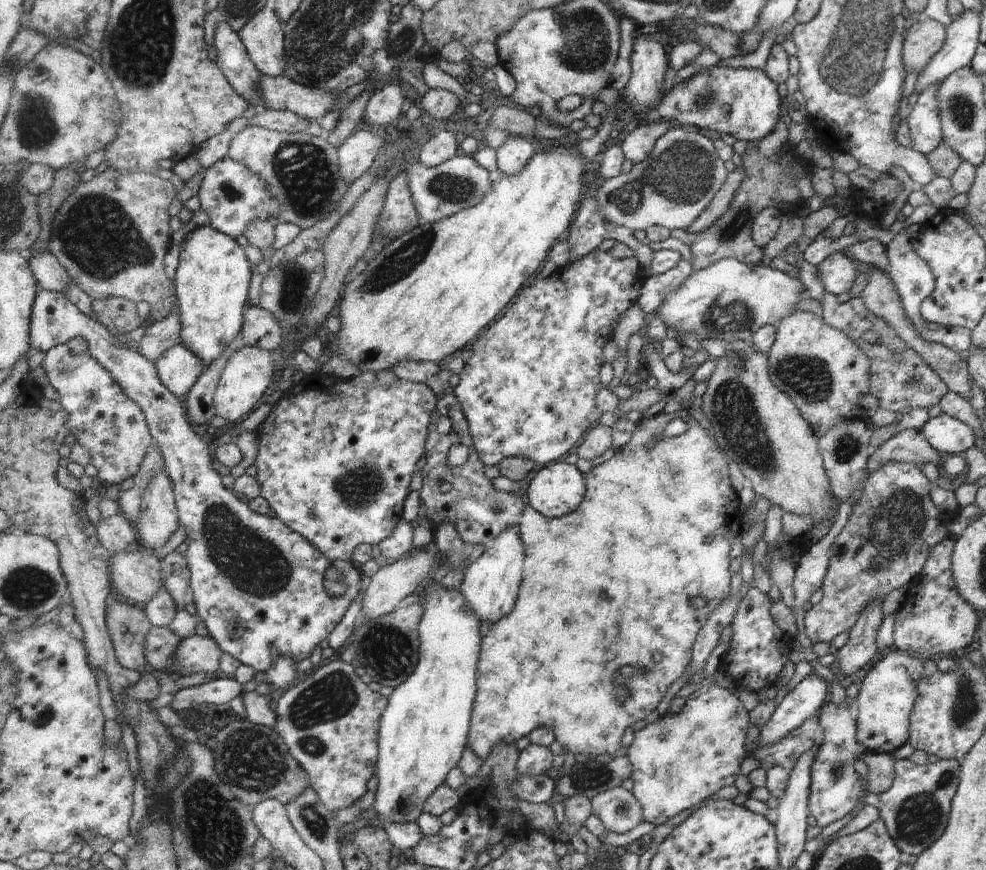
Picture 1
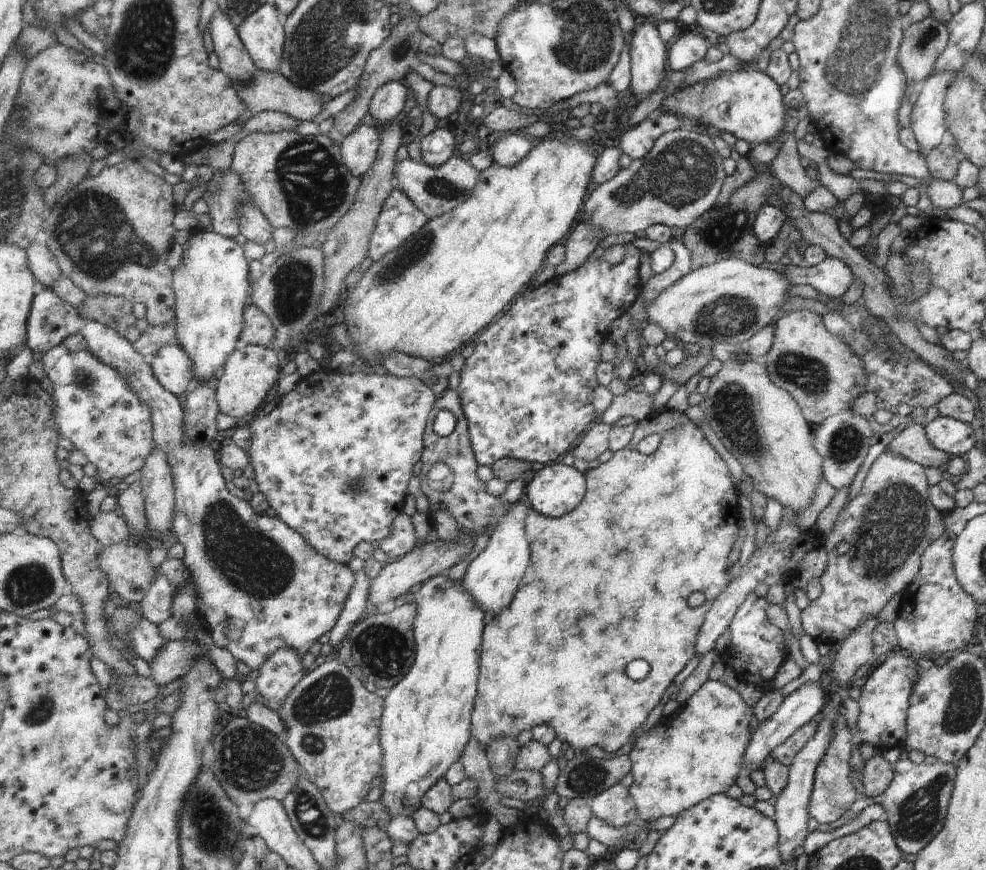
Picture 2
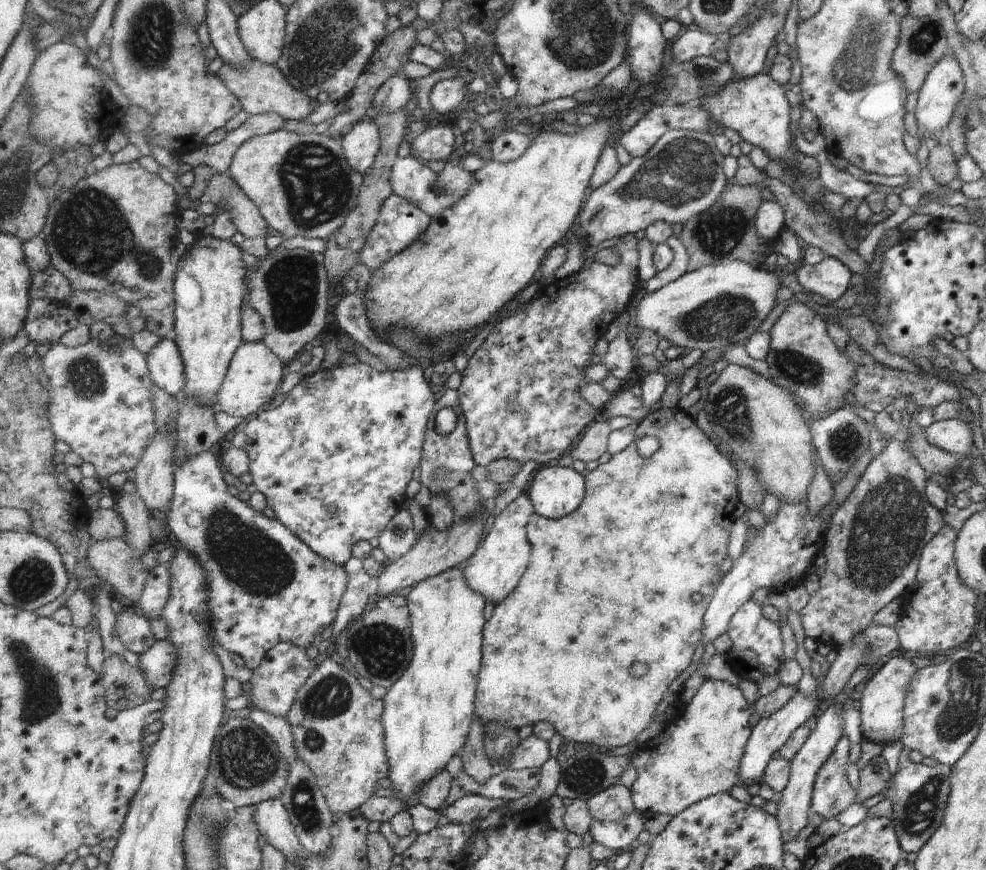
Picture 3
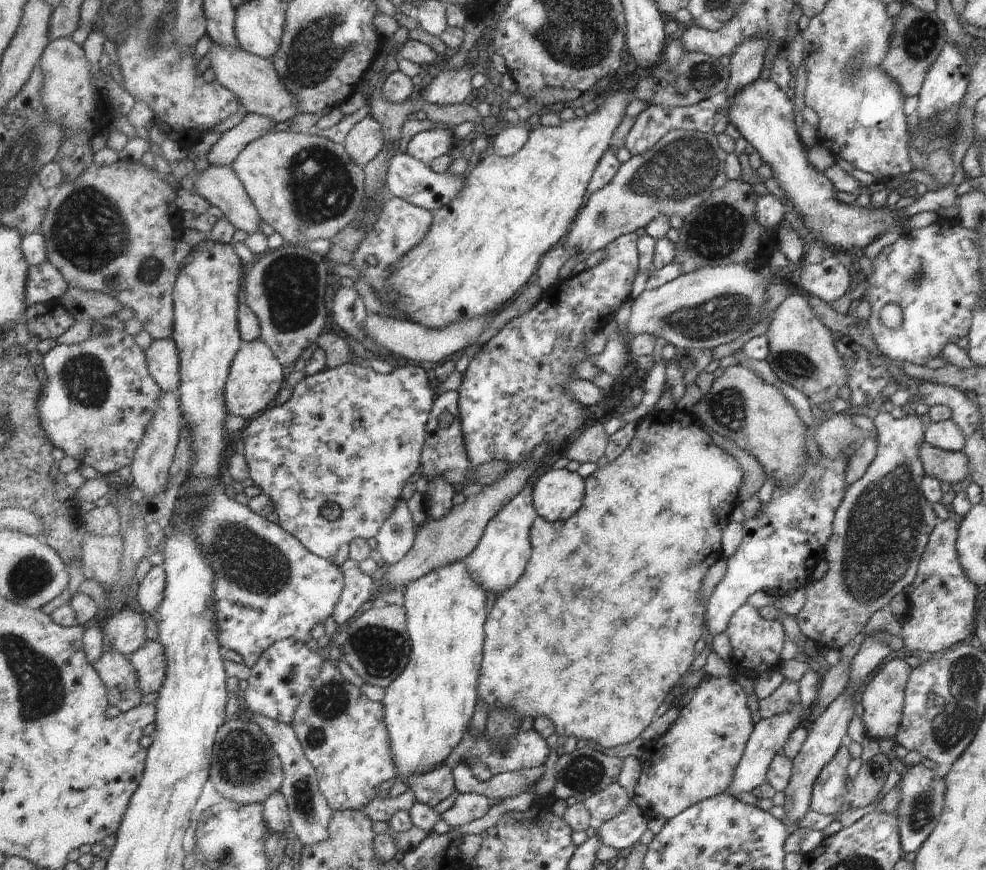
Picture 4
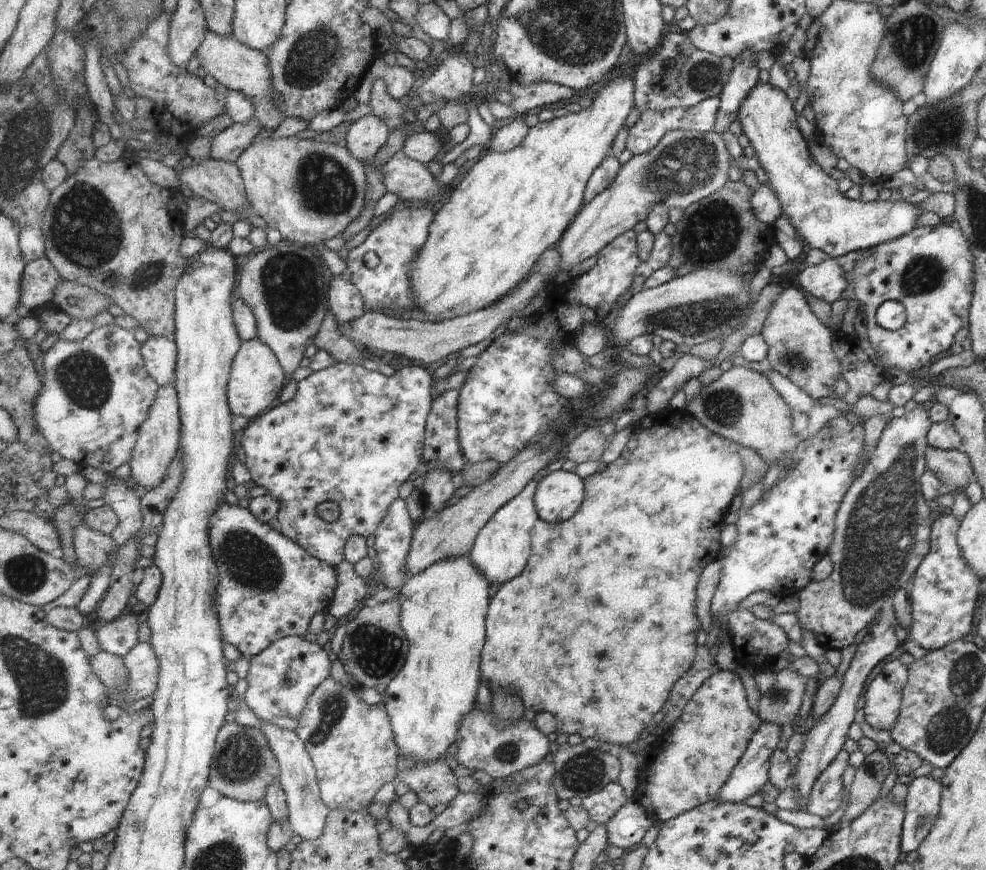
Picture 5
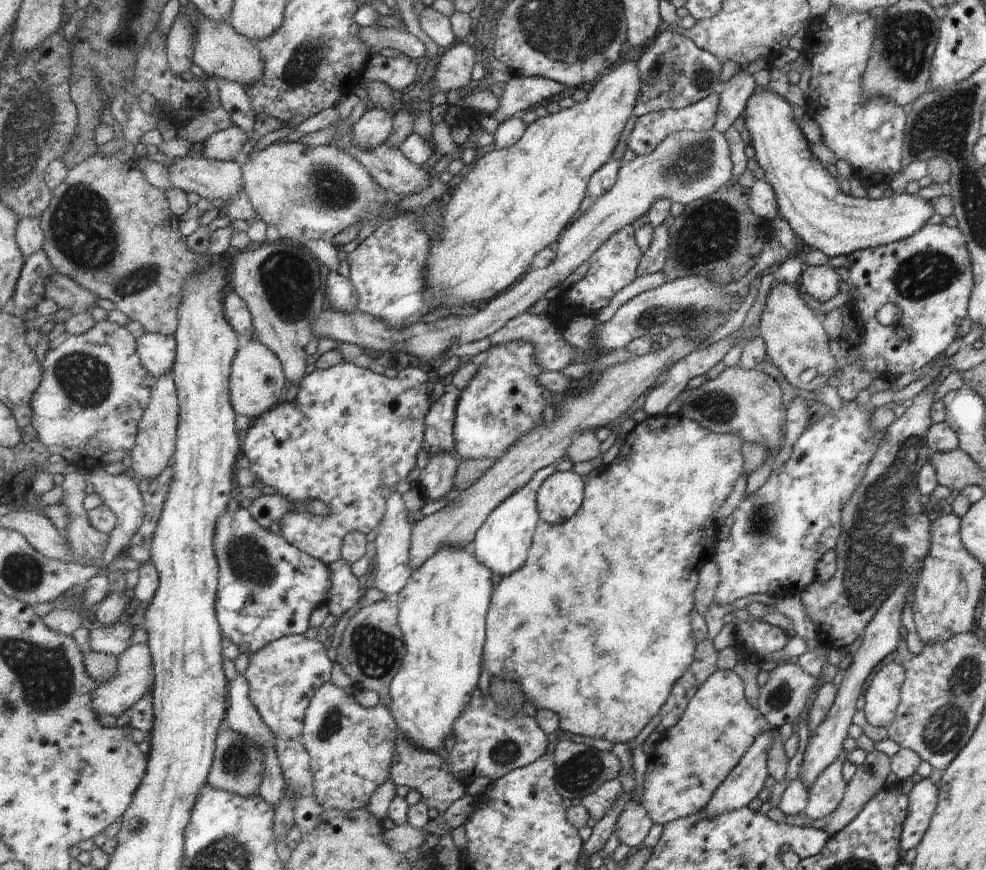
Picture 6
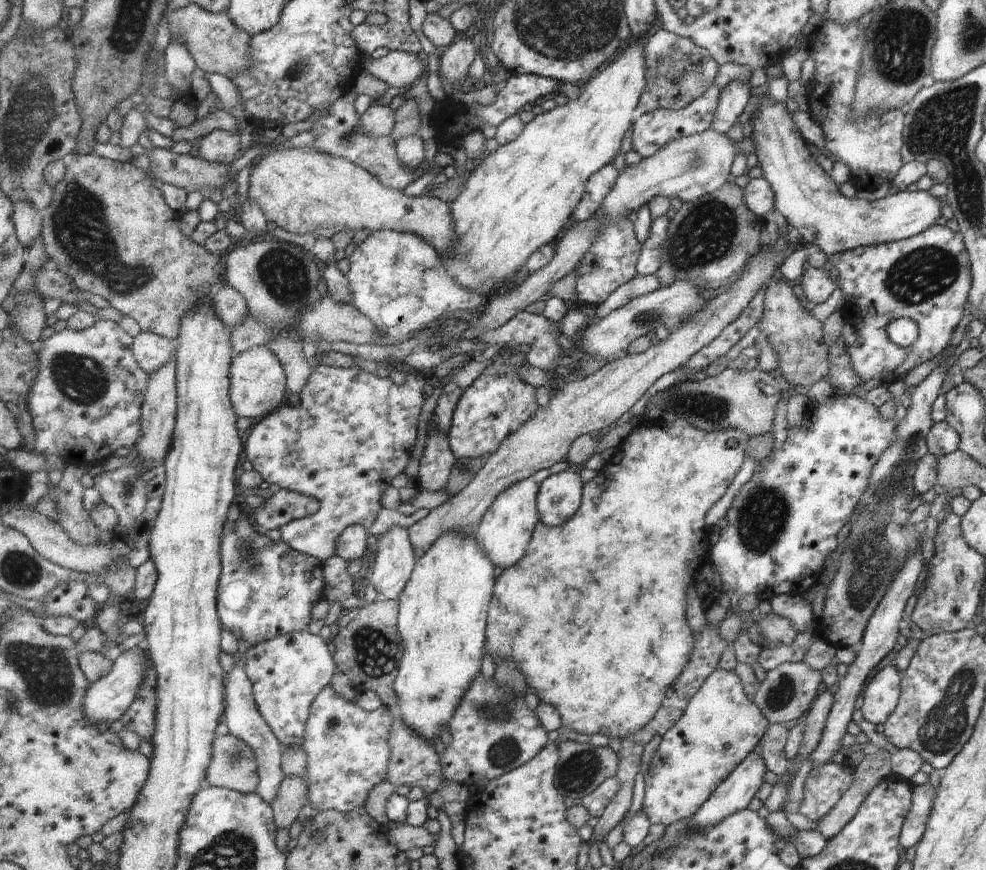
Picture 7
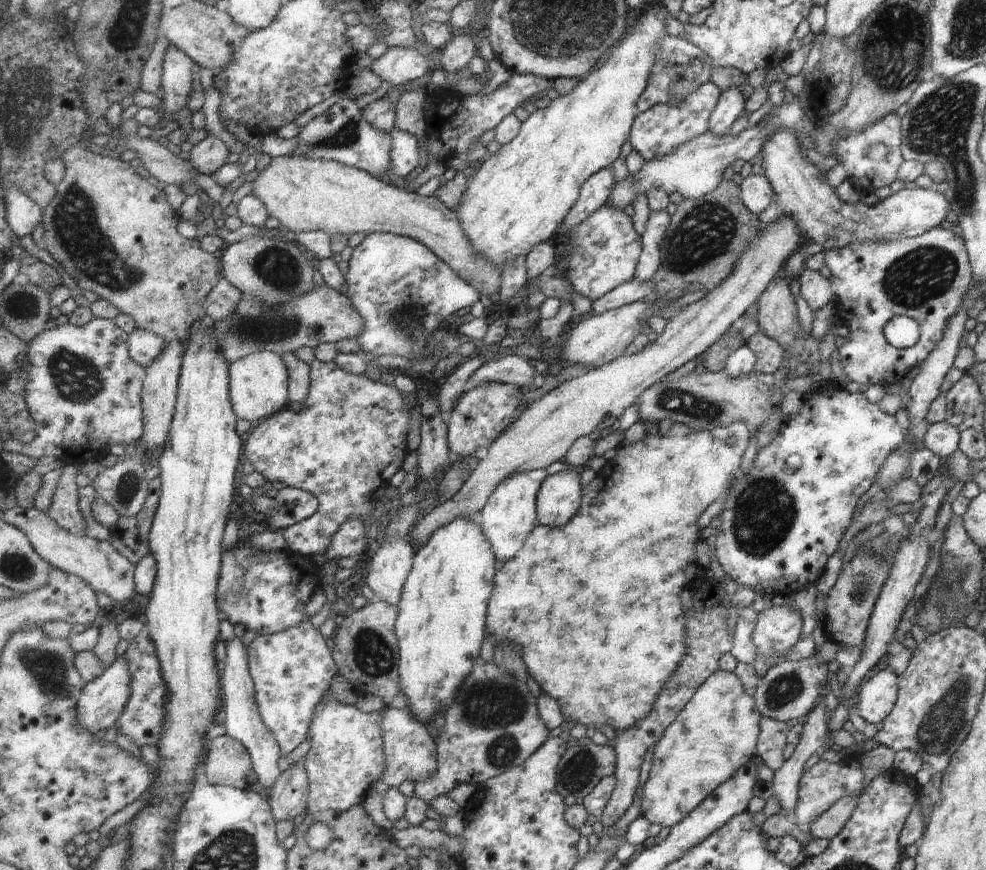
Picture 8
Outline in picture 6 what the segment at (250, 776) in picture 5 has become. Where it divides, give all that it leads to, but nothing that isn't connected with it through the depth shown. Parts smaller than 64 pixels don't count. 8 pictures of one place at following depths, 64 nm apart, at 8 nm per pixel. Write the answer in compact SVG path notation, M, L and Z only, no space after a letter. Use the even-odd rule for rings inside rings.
M229 728L218 735L216 758L208 777L208 785L244 798L257 797L264 780L263 762L263 752L248 737Z

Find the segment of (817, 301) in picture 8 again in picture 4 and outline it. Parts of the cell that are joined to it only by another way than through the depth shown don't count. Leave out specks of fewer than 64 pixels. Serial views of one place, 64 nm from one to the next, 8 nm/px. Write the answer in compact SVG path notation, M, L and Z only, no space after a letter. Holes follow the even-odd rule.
M834 255L812 265L801 265L799 286L823 302L835 302L852 288L855 274L848 272Z

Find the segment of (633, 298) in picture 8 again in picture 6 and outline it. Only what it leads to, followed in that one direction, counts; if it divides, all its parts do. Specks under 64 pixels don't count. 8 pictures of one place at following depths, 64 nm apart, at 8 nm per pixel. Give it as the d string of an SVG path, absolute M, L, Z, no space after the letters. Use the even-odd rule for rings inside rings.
M662 272L638 277L630 286L623 288L613 299L612 302L602 309L596 318L600 326L605 325L615 314L621 309L621 306L628 304L633 298L651 291L652 289L660 288L666 284L665 276Z

